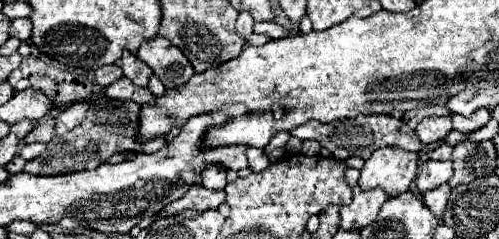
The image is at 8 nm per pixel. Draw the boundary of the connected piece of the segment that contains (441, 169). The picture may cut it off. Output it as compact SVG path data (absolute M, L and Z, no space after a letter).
M425 161L421 167L421 173L415 179L417 191L425 193L431 191L435 187L439 187L441 183L447 183L449 177L453 175L453 163L451 161Z

